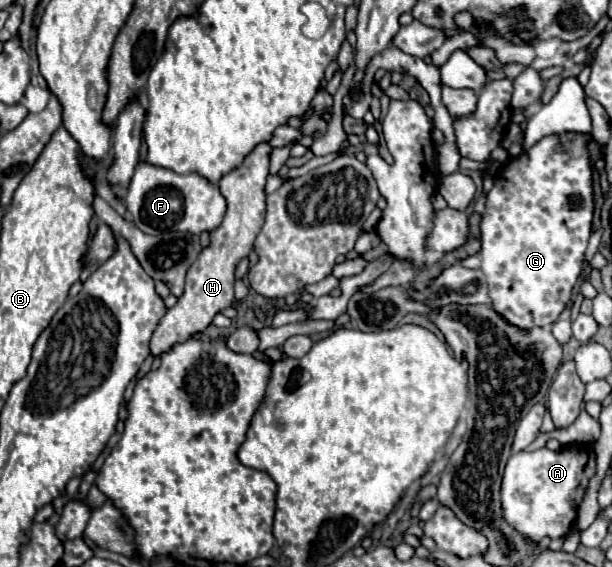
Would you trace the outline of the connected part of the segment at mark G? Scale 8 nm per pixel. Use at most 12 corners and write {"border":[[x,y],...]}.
{"border":[[547,136],[481,220],[493,308],[559,318],[593,220],[589,140]]}

